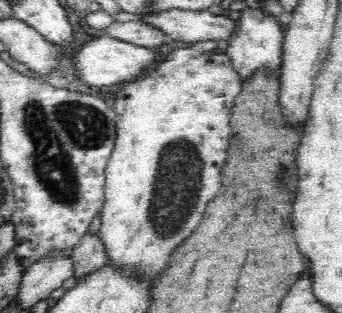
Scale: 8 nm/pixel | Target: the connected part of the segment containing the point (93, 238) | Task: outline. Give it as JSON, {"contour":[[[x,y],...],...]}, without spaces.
{"contour":[[[88,230],[79,238],[78,244],[71,251],[71,256],[75,264],[75,278],[108,262],[107,250],[99,232],[89,233]]]}

